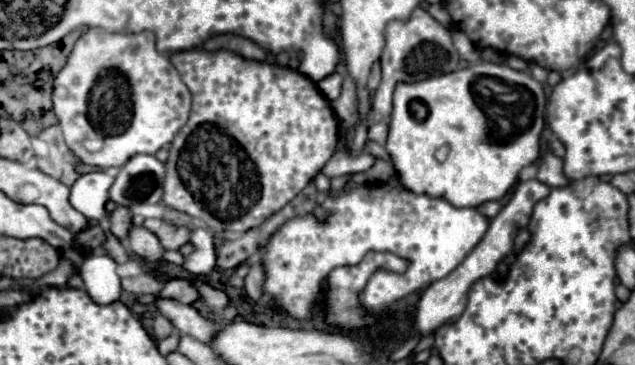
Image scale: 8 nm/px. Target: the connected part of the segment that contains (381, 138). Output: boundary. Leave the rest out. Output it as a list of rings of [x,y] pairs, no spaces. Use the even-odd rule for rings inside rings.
[[[386,121],[370,125],[370,129],[368,129],[368,139],[370,141],[376,141],[378,145],[384,145],[386,137],[388,137],[388,125],[386,125]]]

